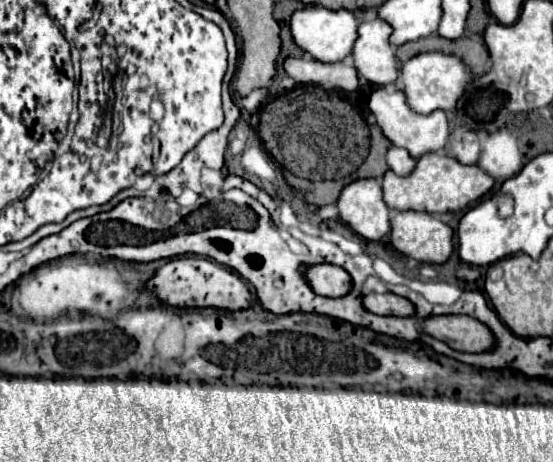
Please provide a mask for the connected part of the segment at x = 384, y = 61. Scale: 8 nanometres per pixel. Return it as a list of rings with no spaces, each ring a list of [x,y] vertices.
[[[371,19],[359,25],[359,37],[353,47],[355,69],[369,83],[389,85],[399,75],[399,63],[389,43],[393,27],[383,19]]]

